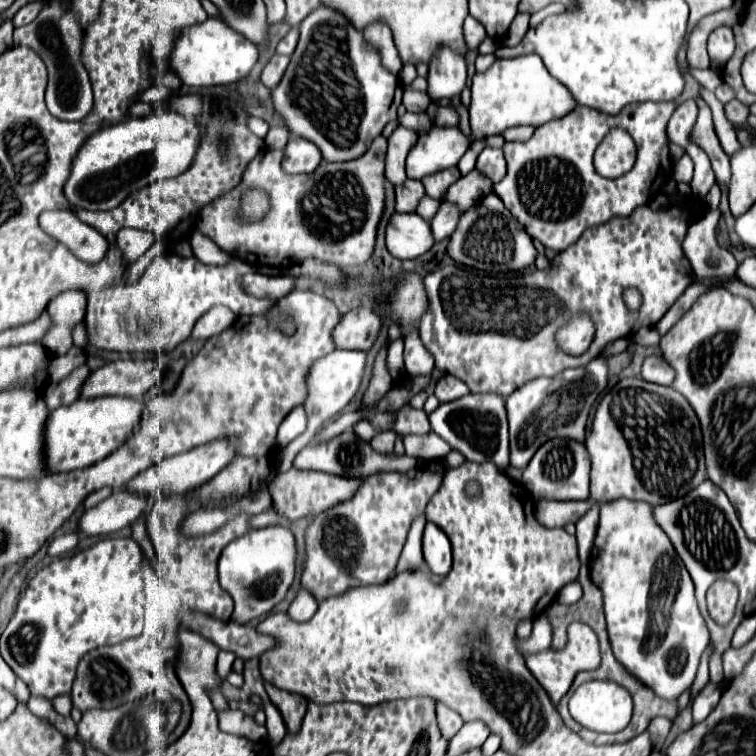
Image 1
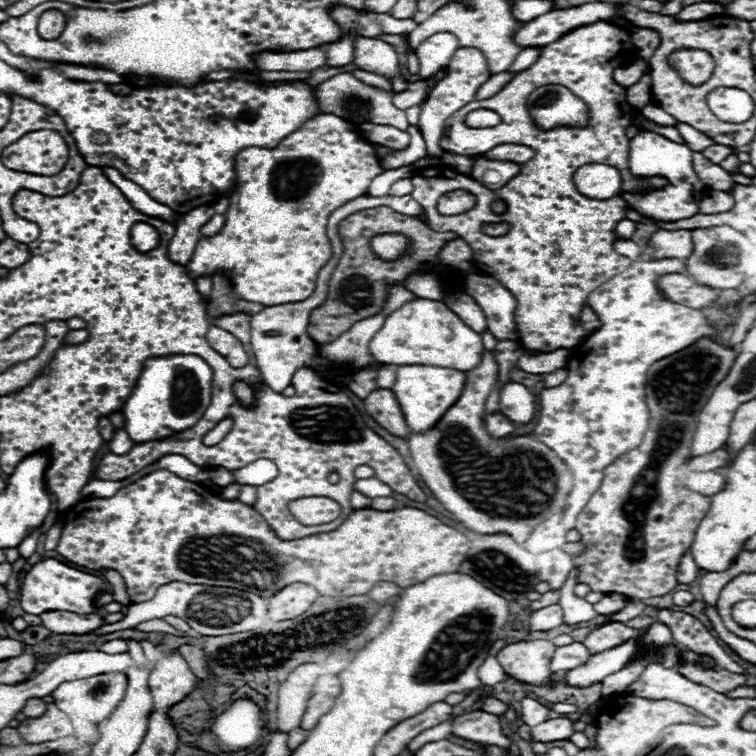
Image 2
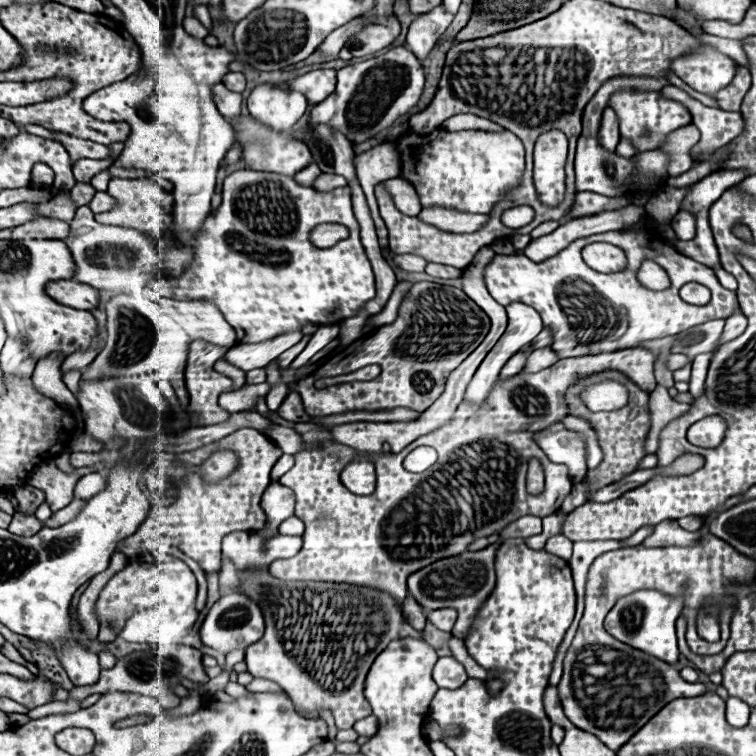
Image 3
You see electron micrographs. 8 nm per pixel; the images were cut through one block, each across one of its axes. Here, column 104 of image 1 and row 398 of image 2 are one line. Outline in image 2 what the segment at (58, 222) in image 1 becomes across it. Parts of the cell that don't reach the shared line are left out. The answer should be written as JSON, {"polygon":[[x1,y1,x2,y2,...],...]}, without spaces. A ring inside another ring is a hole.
{"polygon":[[236,382,234,384,234,394,236,394,236,398,244,404,244,406,248,406,248,404,252,404,254,402,254,388,250,386,250,384,244,384,244,382]]}

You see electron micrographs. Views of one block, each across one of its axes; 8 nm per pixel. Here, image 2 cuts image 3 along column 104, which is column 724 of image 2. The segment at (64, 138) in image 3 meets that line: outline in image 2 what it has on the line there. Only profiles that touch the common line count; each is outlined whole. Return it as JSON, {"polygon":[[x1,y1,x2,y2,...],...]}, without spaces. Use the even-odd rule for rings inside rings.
{"polygon":[[714,144,714,146,708,146,702,150,702,154,714,162,714,164,720,164,730,152,738,152,738,148,730,148,730,146,722,146,722,144]]}

